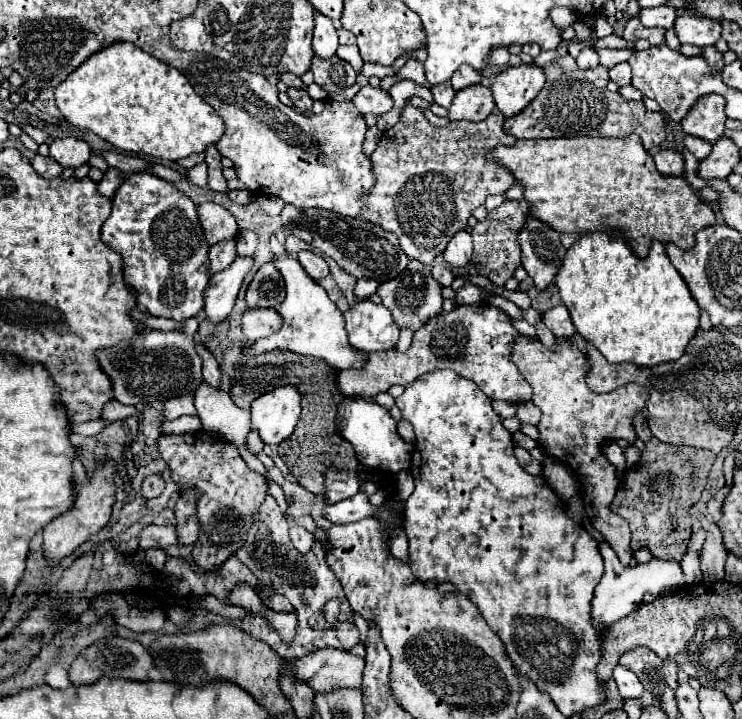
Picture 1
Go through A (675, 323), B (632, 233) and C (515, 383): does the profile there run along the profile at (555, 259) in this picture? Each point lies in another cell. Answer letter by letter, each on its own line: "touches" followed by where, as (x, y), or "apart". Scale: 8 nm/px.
A: touches (560, 266)
B: touches (544, 223)
C: apart

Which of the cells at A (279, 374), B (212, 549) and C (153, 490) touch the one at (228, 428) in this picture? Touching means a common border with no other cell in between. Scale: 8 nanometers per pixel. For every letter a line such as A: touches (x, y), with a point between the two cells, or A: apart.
A: touches (237, 405)
B: touches (241, 456)
C: apart

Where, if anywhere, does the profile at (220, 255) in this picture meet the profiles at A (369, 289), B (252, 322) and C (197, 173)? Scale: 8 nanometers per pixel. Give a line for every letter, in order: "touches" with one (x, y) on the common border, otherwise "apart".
A: apart
B: apart
C: apart

